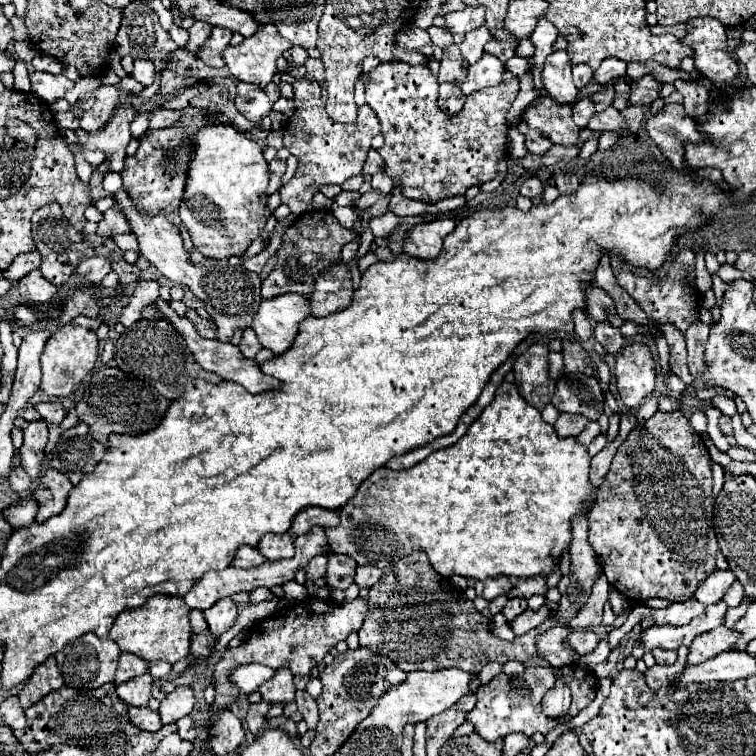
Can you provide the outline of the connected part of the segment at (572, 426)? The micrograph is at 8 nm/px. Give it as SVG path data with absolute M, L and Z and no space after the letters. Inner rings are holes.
M560 413L558 421L554 423L554 429L560 437L576 437L582 433L584 425L586 425L586 417L584 415L572 415L572 413Z

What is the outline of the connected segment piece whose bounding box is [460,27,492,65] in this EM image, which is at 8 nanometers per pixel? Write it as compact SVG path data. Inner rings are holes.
M480 27L478 31L468 33L468 35L464 37L462 45L460 45L462 57L464 57L470 65L476 63L476 61L482 57L482 53L484 53L484 45L486 45L490 39L492 39L492 35L490 35L490 31L488 31L486 27Z

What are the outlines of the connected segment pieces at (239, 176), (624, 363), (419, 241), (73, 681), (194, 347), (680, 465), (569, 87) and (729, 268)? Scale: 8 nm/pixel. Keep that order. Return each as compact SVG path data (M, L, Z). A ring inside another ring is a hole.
M232 125L204 127L204 131L196 135L196 153L190 161L180 207L180 219L188 227L194 247L210 259L244 255L272 215L266 205L268 181L268 161L256 141L242 135Z
M630 343L616 359L618 393L626 407L638 407L654 391L656 361L644 343Z
M434 219L416 225L404 243L404 253L416 259L436 259L442 251L444 237L456 227L454 219Z
M86 633L78 637L76 641L68 643L60 653L54 655L58 669L62 673L62 679L72 689L96 689L104 683L114 683L114 673L118 667L120 649L112 639L100 639L94 633Z
M156 299L156 305L158 305L158 315L156 315L154 319L166 317L166 319L182 333L188 349L194 353L194 359L196 359L196 363L198 363L202 369L212 371L212 373L218 373L222 379L234 381L234 383L246 387L250 393L262 393L262 391L270 391L270 389L280 387L280 381L276 381L274 377L262 373L262 369L260 369L260 365L256 363L256 359L246 359L246 357L242 357L242 353L240 353L240 349L238 349L236 345L232 345L232 343L222 343L222 341L218 341L218 339L204 339L204 337L198 335L194 323L192 323L190 319L186 319L186 317L178 317L178 315L168 307L166 301Z
M656 411L646 423L640 423L622 447L618 447L610 471L604 477L602 491L606 487L610 487L610 495L602 495L588 513L588 541L610 585L636 603L654 597L672 601L690 599L696 585L716 569L718 543L712 527L712 459L702 437L690 427L684 413Z
M552 51L542 67L542 83L548 95L560 103L574 103L578 89L572 81L572 65L566 51Z
M724 263L724 265L720 265L720 269L718 269L718 275L720 275L720 279L724 281L724 283L728 283L728 281L734 281L734 279L750 279L752 281L752 277L750 277L750 273L746 273L746 271L740 271L740 269L736 269L734 265L728 265L728 263Z

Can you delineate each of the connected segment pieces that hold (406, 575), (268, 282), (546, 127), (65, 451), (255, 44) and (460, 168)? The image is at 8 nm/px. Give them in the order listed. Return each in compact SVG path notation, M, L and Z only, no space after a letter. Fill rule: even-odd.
M418 549L400 561L390 563L384 569L382 579L370 587L368 613L358 635L362 647L390 657L406 673L416 669L438 671L448 667L480 671L488 661L498 661L504 665L506 661L516 659L526 663L536 653L536 637L556 627L556 623L562 623L562 619L552 615L544 625L516 637L514 641L504 641L492 635L488 629L488 619L474 609L472 601L468 603L464 591L458 591L448 583L448 579L442 579L442 575L438 575L428 563L428 555ZM424 581L426 601L412 601L422 593Z
M308 211L302 213L284 233L282 247L278 249L278 265L276 269L262 281L262 297L272 299L284 293L298 293L302 297L310 297L314 291L314 281L326 269L340 265L340 251L346 243L358 237L356 231L344 229L332 215L332 211Z
M542 99L536 107L528 107L524 121L532 127L542 131L552 143L564 147L576 147L580 139L580 129L572 119L570 105L556 105L552 99Z
M60 437L50 467L68 475L68 479L76 485L82 479L82 473L90 473L102 461L106 447L98 443L94 437Z
M262 25L256 35L246 37L240 45L226 47L222 59L234 79L264 89L276 73L278 57L282 57L290 47L292 43L286 43L286 39L278 35L278 29Z
M396 61L380 63L370 71L370 81L366 83L366 103L376 111L382 123L384 145L380 147L380 155L384 157L386 173L402 185L402 191L408 199L424 203L436 203L446 197L464 195L468 187L494 179L498 175L498 161L508 157L510 125L506 115L519 89L518 79L506 71L502 85L472 93L460 115L446 115L436 103L436 77L428 67L414 67Z

